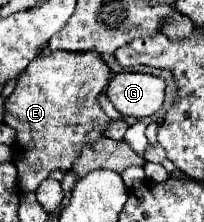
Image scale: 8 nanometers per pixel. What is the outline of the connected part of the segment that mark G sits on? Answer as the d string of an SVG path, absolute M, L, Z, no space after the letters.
M117 73L105 93L123 115L141 119L161 109L165 79L147 73Z

